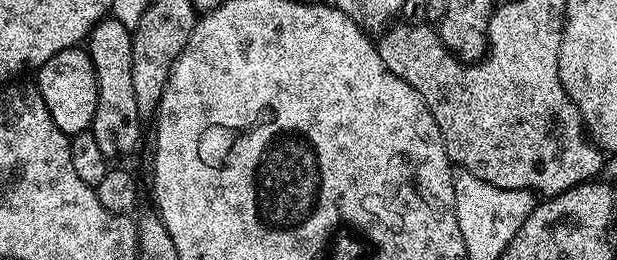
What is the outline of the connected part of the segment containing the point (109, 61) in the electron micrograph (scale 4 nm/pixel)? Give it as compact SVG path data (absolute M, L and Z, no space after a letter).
M112 18L99 21L87 37L87 51L97 78L97 105L91 130L95 134L95 142L99 142L99 150L110 158L135 151L141 140L143 118L139 114L139 102L135 102L135 85L131 79L132 45L130 28Z

